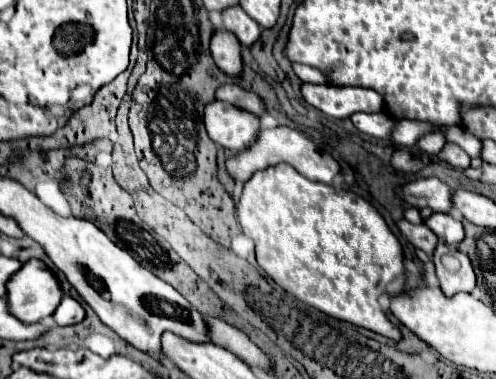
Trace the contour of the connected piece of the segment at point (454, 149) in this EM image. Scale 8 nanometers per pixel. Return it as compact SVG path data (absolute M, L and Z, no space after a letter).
M447 144L443 148L443 152L439 152L439 158L449 162L453 168L459 168L459 170L469 168L469 162L471 162L471 158L459 146L455 146L455 144Z

